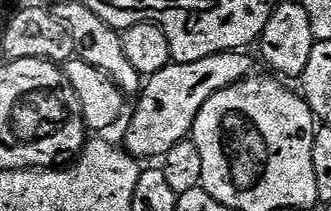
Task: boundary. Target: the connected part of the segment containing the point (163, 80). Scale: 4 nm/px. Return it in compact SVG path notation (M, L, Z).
M246 51L217 53L196 59L196 63L171 63L153 74L137 98L139 101L134 109L134 118L126 129L126 152L135 159L165 158L166 153L193 134L200 107L204 107L204 103L208 103L214 93L235 85L255 72L254 61L248 54Z

